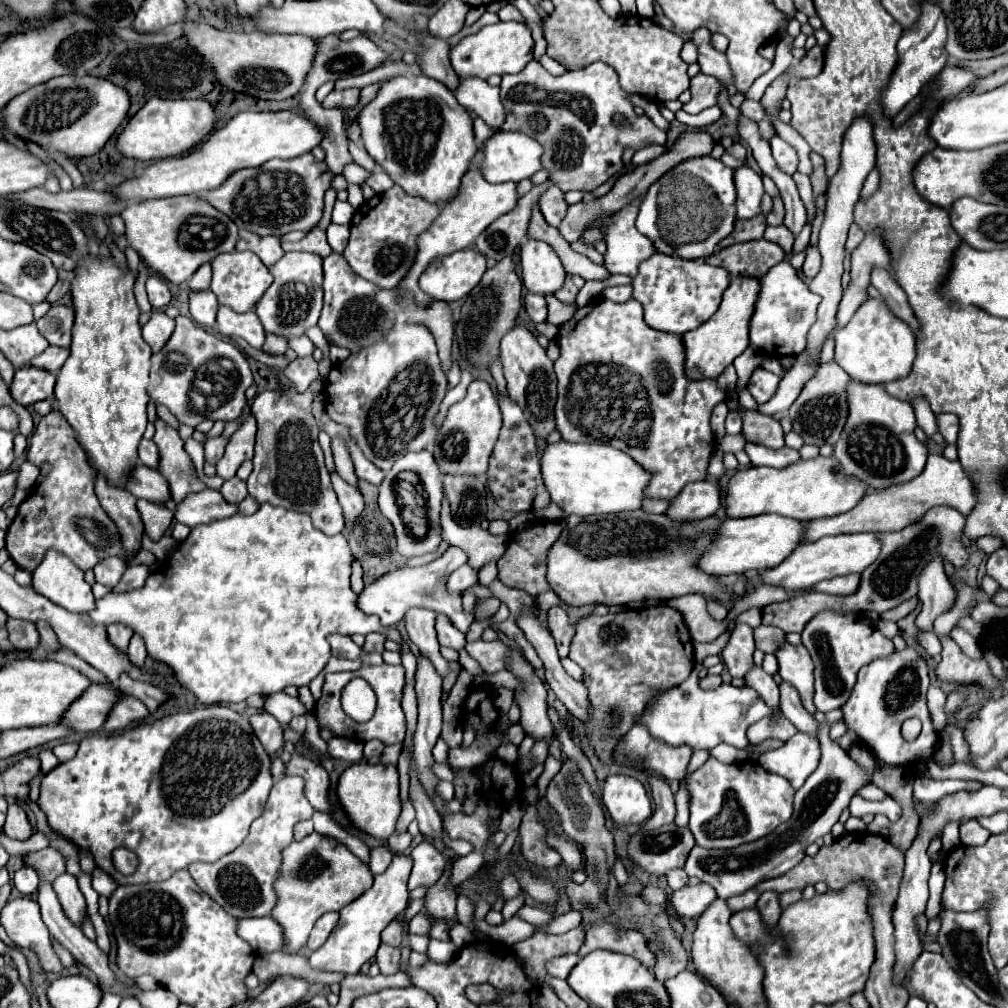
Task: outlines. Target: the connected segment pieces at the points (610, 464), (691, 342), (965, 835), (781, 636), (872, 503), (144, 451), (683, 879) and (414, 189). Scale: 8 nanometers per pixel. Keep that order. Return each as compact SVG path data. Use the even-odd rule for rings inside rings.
M558 441L546 445L542 457L542 477L552 501L566 515L604 515L640 509L642 491L650 479L630 455L602 443L570 443Z
M732 277L718 311L698 329L682 335L686 347L686 375L690 379L718 377L746 347L748 347L748 327L750 313L754 313L760 295L760 279L756 277Z
M966 821L960 825L960 841L962 845L970 845L970 847L976 847L976 845L984 845L988 841L992 833L988 829L984 829L978 821Z
M760 625L754 629L754 641L762 653L776 653L782 645L786 645L786 633L776 627Z
M930 455L924 471L916 479L912 479L904 485L892 485L884 491L872 491L848 513L808 521L802 541L812 543L812 541L818 541L820 537L842 535L842 533L900 531L936 505L950 505L950 507L958 509L962 515L968 515L974 507L974 491L972 491L972 483L970 483L968 475L964 473L964 469L960 467L958 461L948 461L942 455Z
M142 439L140 447L138 447L138 455L140 455L140 461L142 461L146 467L158 469L158 465L160 465L160 451L158 451L158 447L156 447L154 441Z
M672 869L672 871L668 871L666 879L668 879L668 885L672 889L682 889L688 883L688 875L684 873L684 869Z
M400 75L386 81L366 107L368 111L360 113L358 123L364 147L372 159L382 165L392 181L408 195L424 197L438 205L450 201L478 151L472 117L456 101L454 93L432 77Z

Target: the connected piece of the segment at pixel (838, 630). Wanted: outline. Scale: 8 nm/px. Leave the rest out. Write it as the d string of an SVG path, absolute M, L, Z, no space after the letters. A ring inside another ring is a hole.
M820 613L808 621L808 625L802 631L802 645L812 655L812 661L816 665L814 677L816 677L816 693L814 693L814 705L818 711L830 711L842 707L856 683L856 673L860 667L868 665L870 661L890 655L894 651L894 645L888 637L884 637L874 625L868 625L860 619L856 613Z

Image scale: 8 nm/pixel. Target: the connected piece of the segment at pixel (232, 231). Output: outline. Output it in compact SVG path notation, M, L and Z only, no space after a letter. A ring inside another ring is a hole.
M180 195L168 199L150 199L128 203L120 213L126 225L128 245L140 255L144 265L170 283L182 283L206 261L220 253L234 251L238 241L238 227L230 217L212 209L198 195Z

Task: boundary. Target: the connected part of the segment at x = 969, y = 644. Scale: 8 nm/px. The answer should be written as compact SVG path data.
M959 626L954 627L950 636L968 657L978 659L982 656L982 649L977 644L978 640Z

